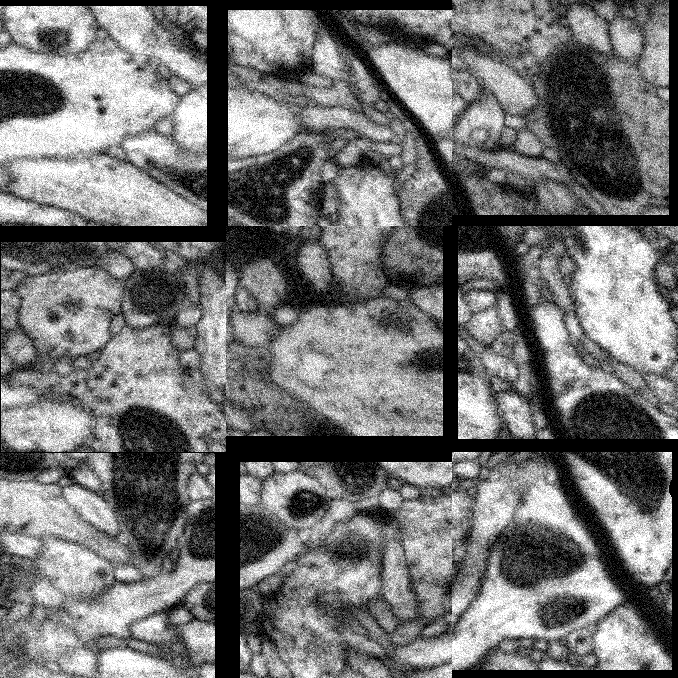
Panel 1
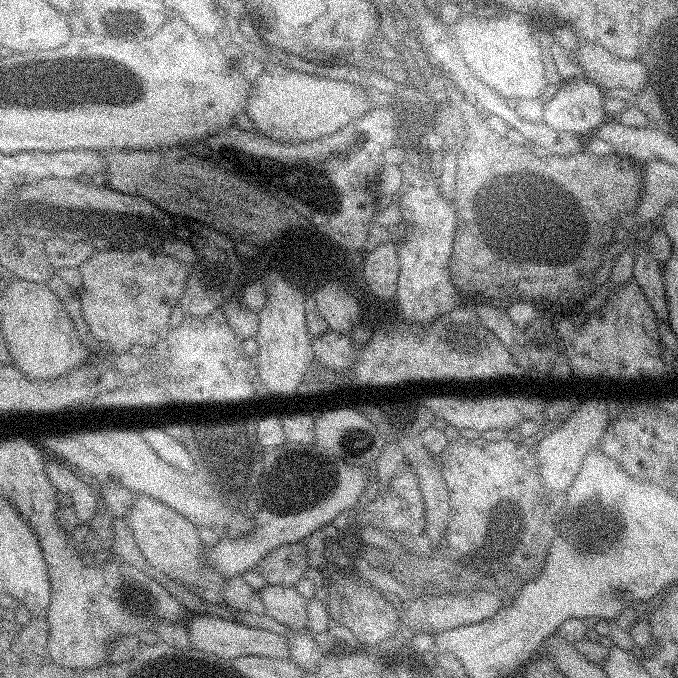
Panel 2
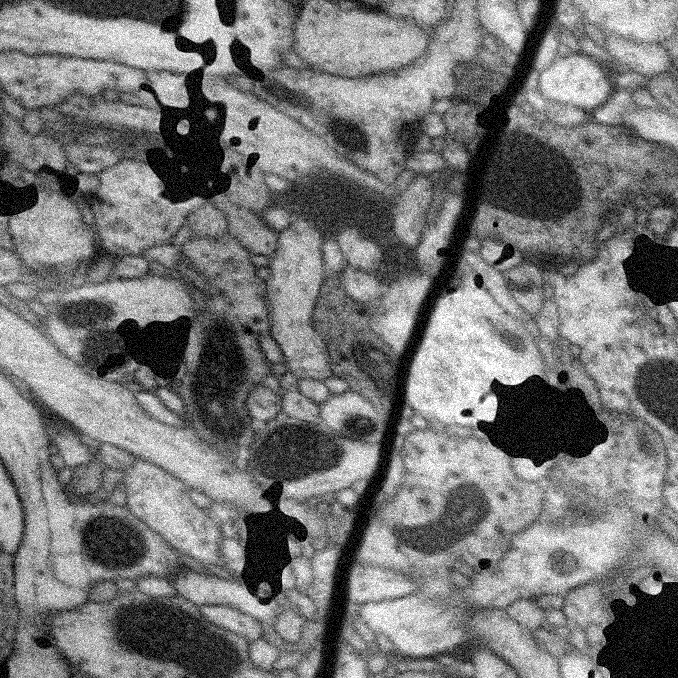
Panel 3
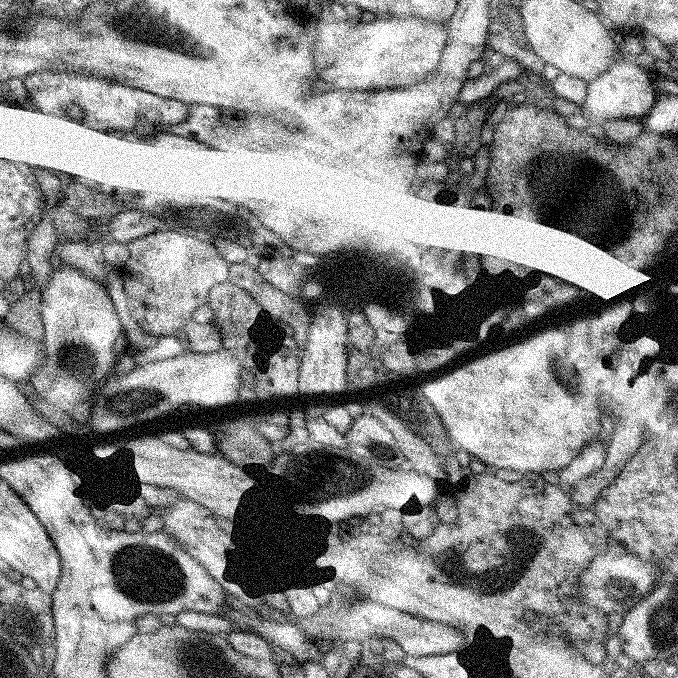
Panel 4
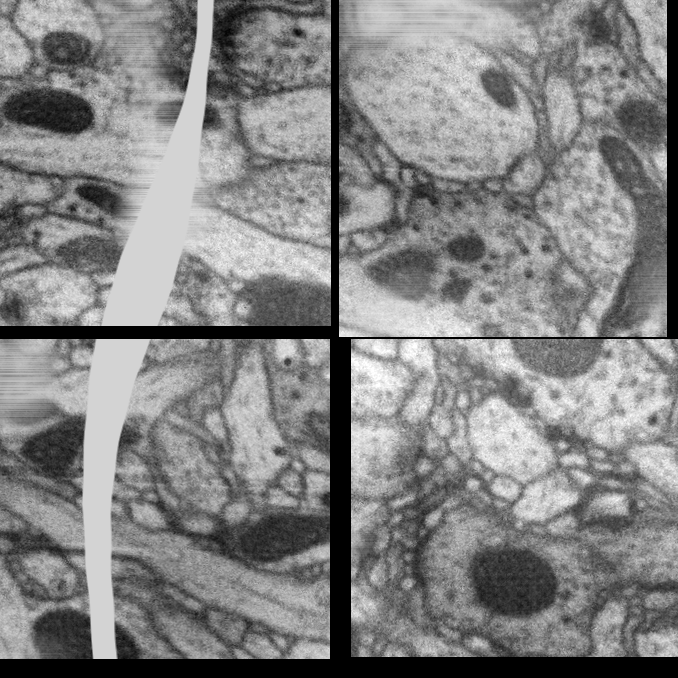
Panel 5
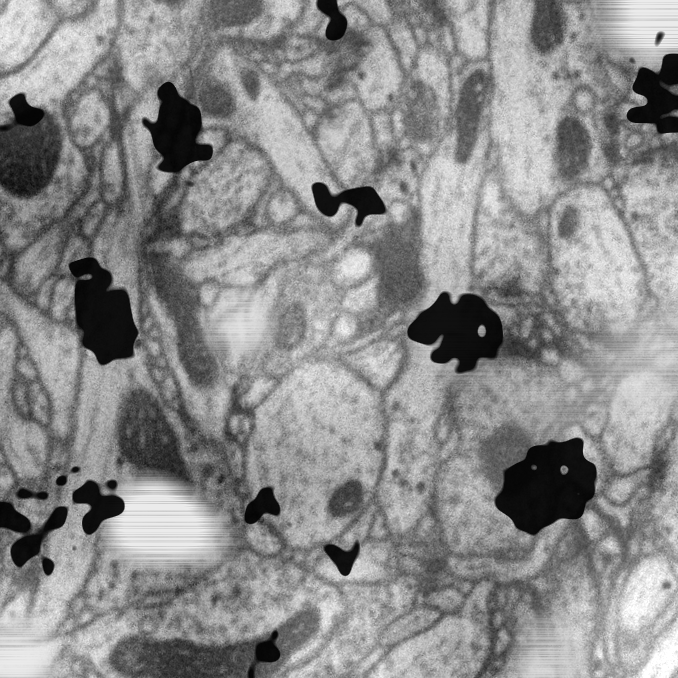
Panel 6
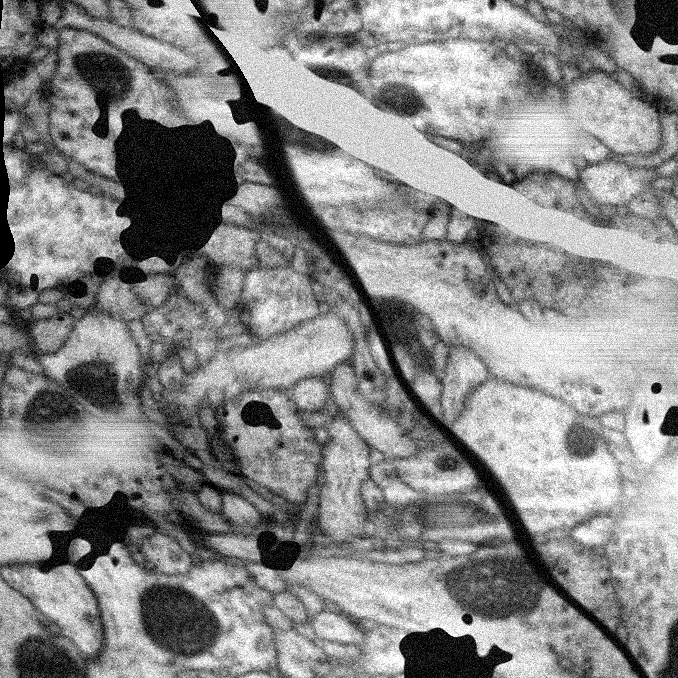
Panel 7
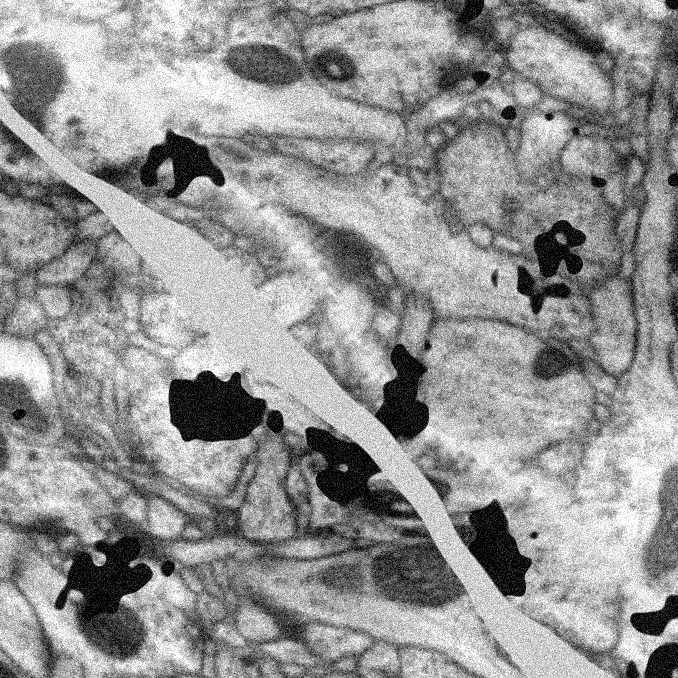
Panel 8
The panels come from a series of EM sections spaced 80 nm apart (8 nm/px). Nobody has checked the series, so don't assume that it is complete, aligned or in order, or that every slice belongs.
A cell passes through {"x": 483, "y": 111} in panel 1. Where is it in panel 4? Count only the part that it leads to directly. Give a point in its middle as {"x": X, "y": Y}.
{"x": 624, "y": 89}

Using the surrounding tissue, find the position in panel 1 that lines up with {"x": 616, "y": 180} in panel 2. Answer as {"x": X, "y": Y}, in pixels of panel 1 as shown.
{"x": 515, "y": 203}

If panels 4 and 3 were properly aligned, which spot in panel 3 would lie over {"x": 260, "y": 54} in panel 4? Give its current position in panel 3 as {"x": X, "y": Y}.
{"x": 250, "y": 30}

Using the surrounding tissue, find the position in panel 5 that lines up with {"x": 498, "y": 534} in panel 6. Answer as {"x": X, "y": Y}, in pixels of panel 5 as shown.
{"x": 582, "y": 605}

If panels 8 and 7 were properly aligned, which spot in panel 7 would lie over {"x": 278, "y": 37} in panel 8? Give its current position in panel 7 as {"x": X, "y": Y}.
{"x": 353, "y": 61}

